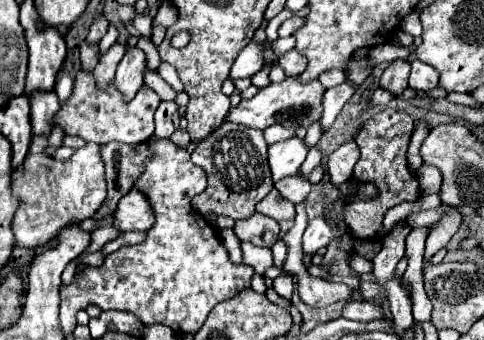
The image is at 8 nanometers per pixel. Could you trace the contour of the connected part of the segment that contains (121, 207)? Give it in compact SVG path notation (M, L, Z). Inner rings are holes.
M132 187L118 203L114 227L120 231L148 231L154 225L154 209L150 199L140 189Z

